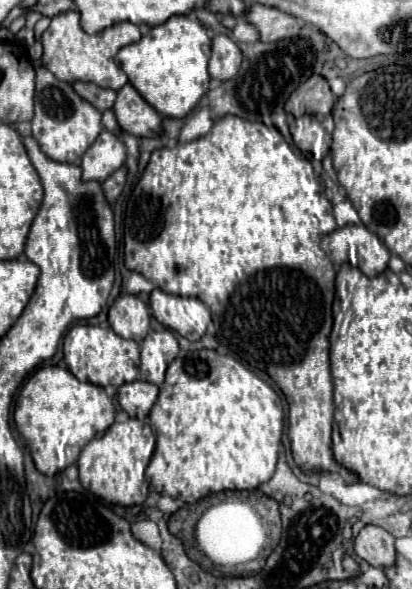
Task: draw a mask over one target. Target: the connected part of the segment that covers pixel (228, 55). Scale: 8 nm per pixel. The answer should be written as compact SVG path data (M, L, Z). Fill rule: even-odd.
M227 35L213 37L213 55L209 61L209 75L217 81L229 81L237 75L241 65L241 51Z

